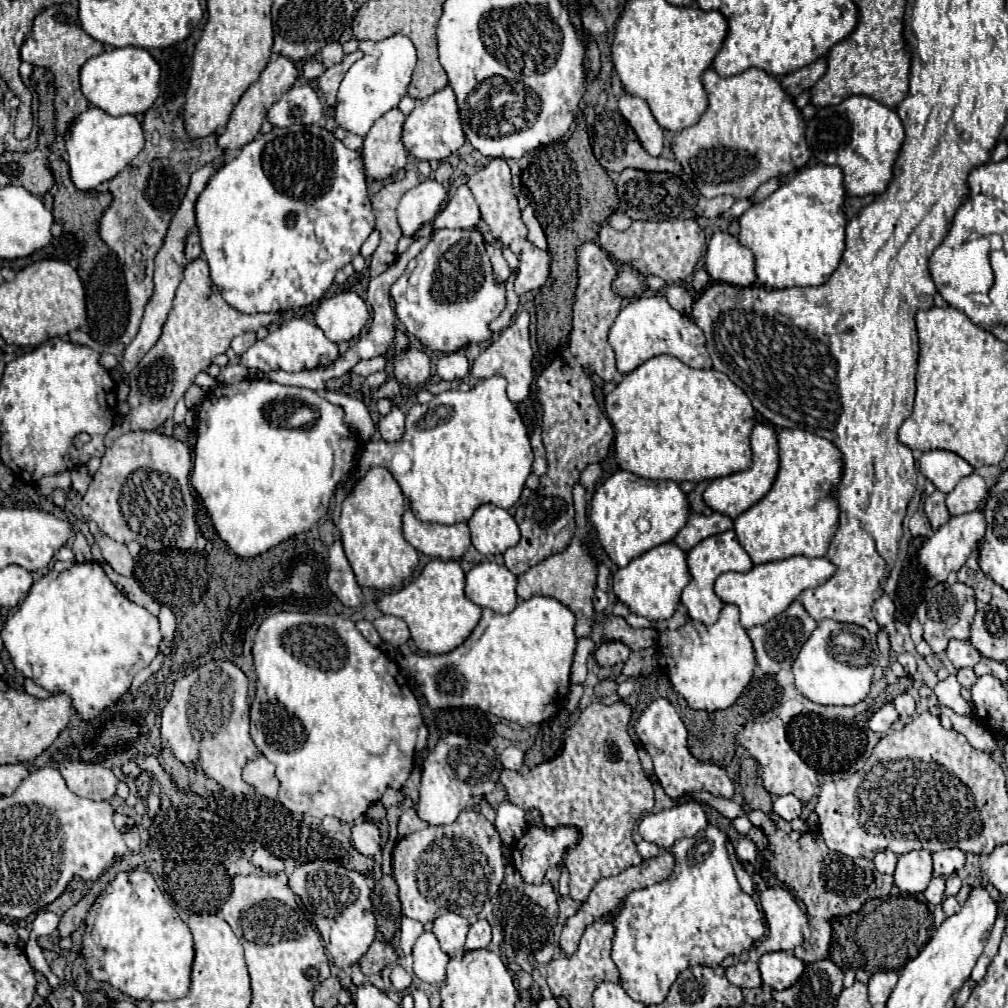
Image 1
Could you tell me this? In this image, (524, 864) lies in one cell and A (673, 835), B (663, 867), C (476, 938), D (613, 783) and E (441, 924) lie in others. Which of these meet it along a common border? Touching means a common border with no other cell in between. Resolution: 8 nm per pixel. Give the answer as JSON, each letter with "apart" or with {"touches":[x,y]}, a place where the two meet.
{"A":"apart","B":"apart","C":"apart","D":{"touches":[561,826]},"E":"apart"}

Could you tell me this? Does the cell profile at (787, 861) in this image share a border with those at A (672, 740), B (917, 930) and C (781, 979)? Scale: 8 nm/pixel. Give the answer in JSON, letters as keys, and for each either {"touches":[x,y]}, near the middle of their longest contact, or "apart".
{"A":{"touches":[711,794]},"B":{"touches":[831,937]},"C":{"touches":[798,957]}}

